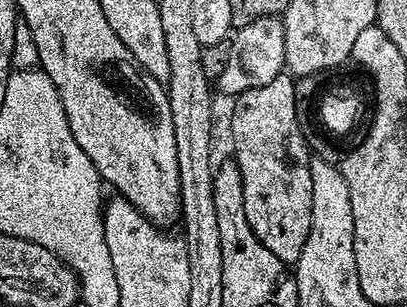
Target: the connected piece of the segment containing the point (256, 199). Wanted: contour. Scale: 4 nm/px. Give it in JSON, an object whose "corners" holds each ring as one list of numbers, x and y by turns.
{"corners":[[290,73,278,74,269,84,261,84,261,88,249,88,245,92,234,95,235,107,231,110,231,146,235,149,233,161,239,165,243,191,245,192,245,220,249,220,249,228,277,256,277,260,294,264,301,256,301,248,305,248,305,240,309,240,309,228,313,216,313,176,311,175,312,151,307,151,307,138,299,127,299,110,297,105,296,79]]}

